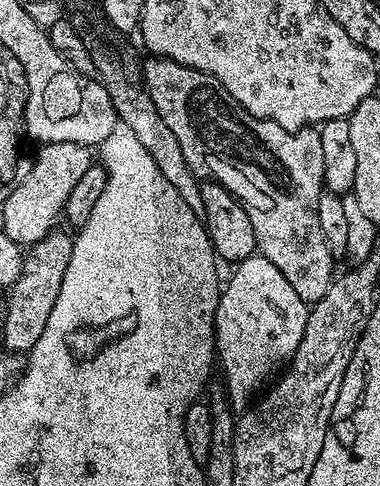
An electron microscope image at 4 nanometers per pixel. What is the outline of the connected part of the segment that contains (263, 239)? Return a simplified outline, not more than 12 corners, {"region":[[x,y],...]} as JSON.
{"region":[[208,71],[142,86],[189,169],[247,208],[258,254],[315,304],[333,282],[314,126],[281,129]]}

